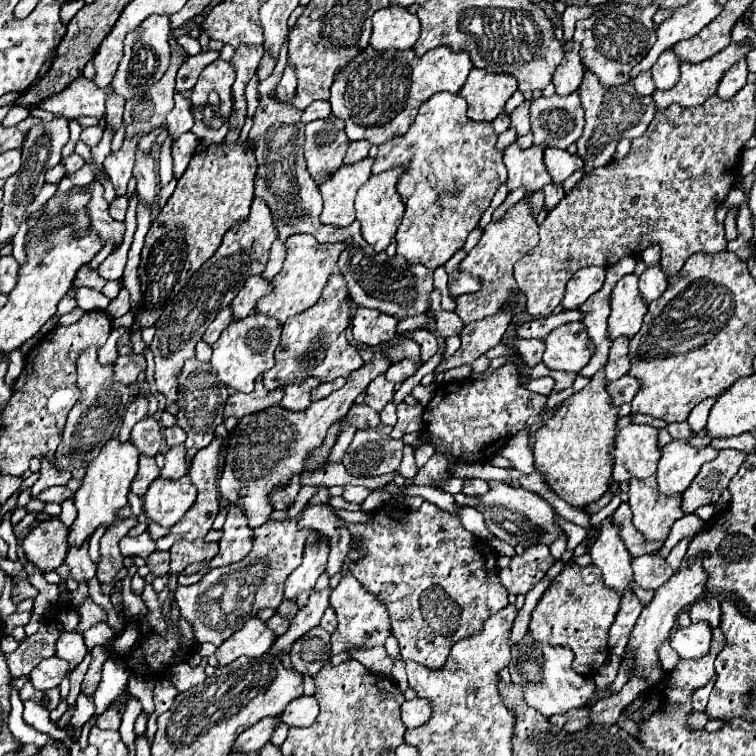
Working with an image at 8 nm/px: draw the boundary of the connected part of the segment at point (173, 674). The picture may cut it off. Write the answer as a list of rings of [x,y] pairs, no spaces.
[[[181,663],[181,665],[173,665],[167,673],[167,679],[177,687],[177,691],[187,691],[199,683],[205,681],[205,669],[203,665],[199,667],[191,667],[189,663]]]

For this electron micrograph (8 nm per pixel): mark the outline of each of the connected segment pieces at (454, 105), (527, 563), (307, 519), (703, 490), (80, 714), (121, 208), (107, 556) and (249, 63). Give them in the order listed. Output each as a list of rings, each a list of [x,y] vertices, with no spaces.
[[[435,93],[429,101],[419,107],[419,113],[401,137],[395,137],[379,145],[379,155],[373,165],[373,173],[383,173],[387,167],[405,165],[405,175],[399,179],[399,193],[407,205],[397,239],[397,253],[409,263],[421,263],[429,269],[445,265],[455,251],[465,245],[467,235],[477,227],[481,215],[487,211],[495,191],[507,179],[507,169],[503,165],[503,151],[495,149],[497,135],[491,123],[477,123],[467,119],[467,101],[455,93]]]
[[[535,545],[527,547],[523,555],[513,555],[509,567],[499,571],[499,581],[503,587],[513,593],[527,593],[533,589],[533,585],[545,575],[545,571],[553,565],[553,555],[549,553],[547,545]]]
[[[311,505],[301,513],[298,528],[308,528],[321,535],[327,535],[331,539],[331,555],[329,555],[327,573],[329,577],[339,573],[343,559],[349,553],[351,533],[347,531],[345,523],[337,517],[337,513],[329,505]]]
[[[723,449],[715,461],[705,463],[699,475],[693,479],[691,487],[687,487],[683,493],[683,513],[689,515],[695,513],[695,509],[701,505],[717,503],[745,457],[747,455],[743,451]]]
[[[79,694],[77,701],[75,712],[71,718],[70,725],[74,728],[74,735],[72,738],[73,742],[77,742],[82,726],[93,716],[95,713],[95,705],[93,703],[93,697],[87,697]]]
[[[115,199],[115,201],[109,205],[109,215],[111,215],[115,221],[125,221],[127,205],[129,205],[127,199]]]
[[[137,517],[119,519],[119,523],[113,523],[101,537],[101,547],[99,547],[101,557],[97,563],[97,577],[101,583],[111,583],[113,577],[123,569],[123,555],[119,553],[119,541],[135,525]]]
[[[243,45],[235,49],[231,57],[231,65],[237,69],[237,79],[233,83],[235,95],[235,113],[229,117],[229,125],[241,129],[245,123],[245,85],[255,75],[259,67],[259,59],[263,57],[263,45]]]

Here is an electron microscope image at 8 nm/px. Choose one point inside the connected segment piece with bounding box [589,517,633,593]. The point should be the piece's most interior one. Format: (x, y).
(609, 553)

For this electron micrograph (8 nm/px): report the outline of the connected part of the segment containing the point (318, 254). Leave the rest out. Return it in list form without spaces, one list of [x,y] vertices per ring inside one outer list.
[[[305,233],[291,235],[285,241],[285,247],[287,247],[287,259],[283,263],[281,273],[275,275],[273,279],[273,291],[271,295],[265,295],[257,303],[257,311],[267,313],[269,317],[275,317],[279,323],[285,323],[293,315],[299,315],[301,311],[305,311],[319,299],[329,275],[339,273],[337,261],[339,261],[341,251],[345,249],[343,243],[319,245],[315,243],[313,235],[305,235]]]

